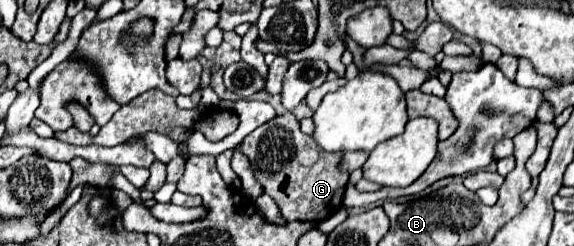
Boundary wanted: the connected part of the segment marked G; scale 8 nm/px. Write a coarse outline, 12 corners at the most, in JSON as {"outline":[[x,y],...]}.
{"outline":[[291,111],[239,151],[287,221],[343,205],[341,151],[325,153]]}

